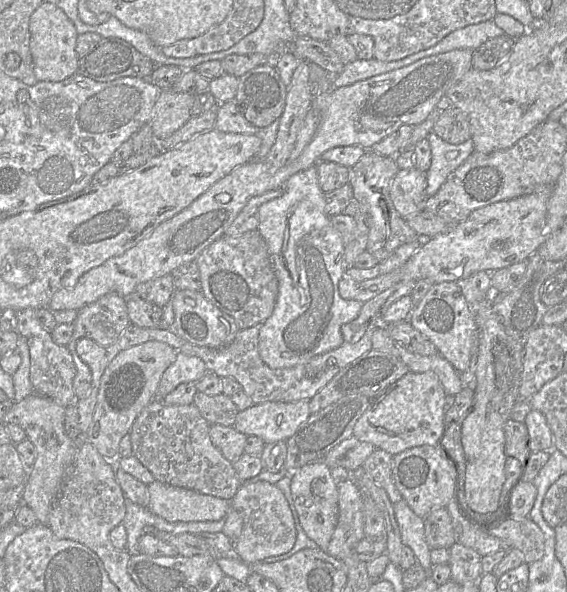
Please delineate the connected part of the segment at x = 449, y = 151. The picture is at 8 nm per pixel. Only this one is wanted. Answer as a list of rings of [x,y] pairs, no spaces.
[[[434,131],[430,132],[426,138],[431,147],[431,165],[426,171],[425,193],[428,197],[436,194],[448,175],[474,152],[474,144],[471,138],[457,145],[450,144],[437,136]]]

